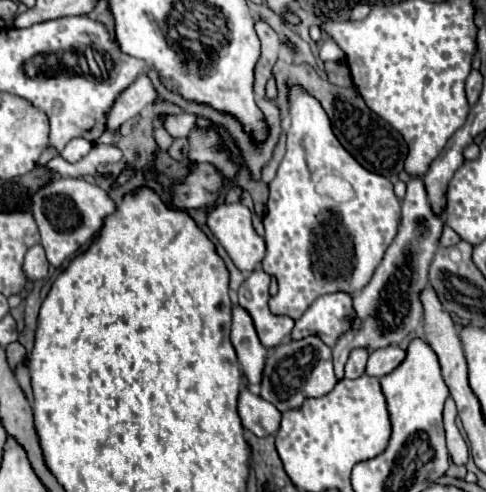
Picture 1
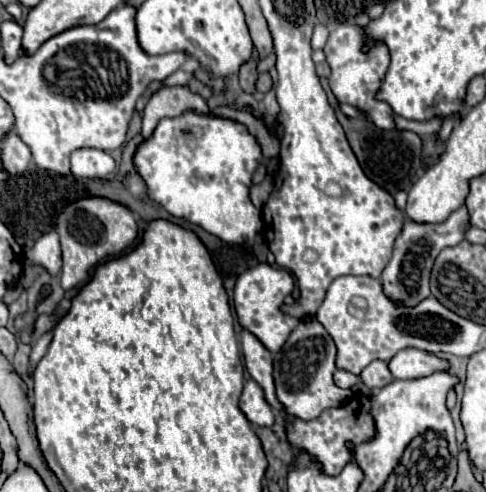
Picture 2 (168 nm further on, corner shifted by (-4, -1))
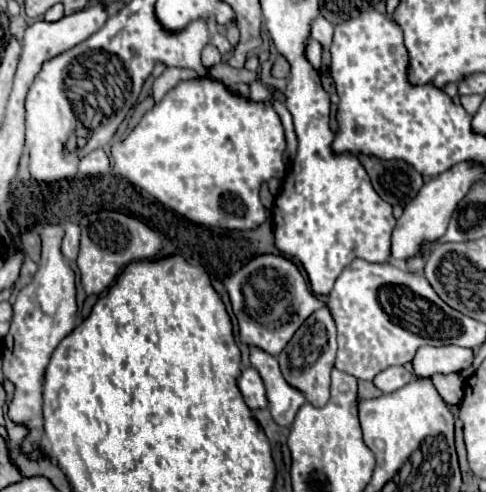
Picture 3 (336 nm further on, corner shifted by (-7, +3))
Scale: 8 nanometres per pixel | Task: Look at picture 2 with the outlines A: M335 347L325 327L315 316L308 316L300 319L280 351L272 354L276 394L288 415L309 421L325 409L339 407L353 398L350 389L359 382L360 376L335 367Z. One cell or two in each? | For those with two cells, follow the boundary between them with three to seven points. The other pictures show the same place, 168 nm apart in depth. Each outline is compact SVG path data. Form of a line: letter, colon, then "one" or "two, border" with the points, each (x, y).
A: two, border (336, 368), (332, 373), (332, 380), (339, 387), (349, 390)

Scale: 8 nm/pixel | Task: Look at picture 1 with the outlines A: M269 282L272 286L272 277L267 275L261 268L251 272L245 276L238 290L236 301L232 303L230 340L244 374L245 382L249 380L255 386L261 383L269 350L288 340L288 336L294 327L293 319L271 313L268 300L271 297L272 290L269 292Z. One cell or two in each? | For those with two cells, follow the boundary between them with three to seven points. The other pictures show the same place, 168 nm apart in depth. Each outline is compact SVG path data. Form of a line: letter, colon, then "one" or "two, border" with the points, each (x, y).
A: two, border (236, 300), (252, 320), (258, 339), (269, 349)

